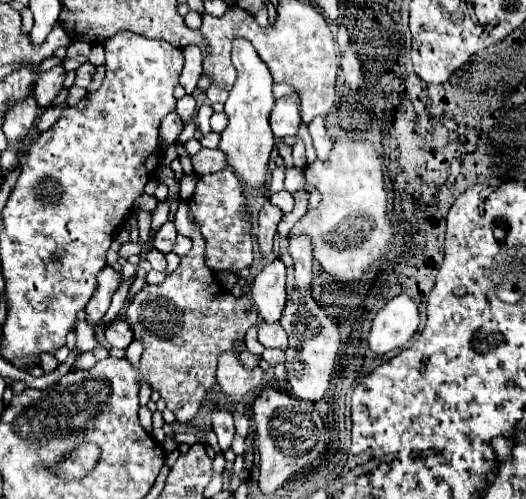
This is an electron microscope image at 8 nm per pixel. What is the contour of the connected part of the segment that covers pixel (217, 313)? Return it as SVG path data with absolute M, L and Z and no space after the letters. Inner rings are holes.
M182 202L178 206L174 224L180 234L192 238L192 250L182 256L178 270L168 274L162 284L146 284L136 294L136 298L126 306L126 322L130 324L134 338L144 346L142 360L140 360L142 378L152 386L152 390L160 392L162 400L166 402L166 408L174 412L178 422L190 422L200 412L206 394L216 386L216 362L218 362L220 354L224 354L228 350L234 352L246 368L256 368L260 364L262 356L252 354L248 350L236 352L236 342L242 342L248 328L258 324L258 312L248 294L242 294L236 298L226 288L220 288L214 272L204 264L206 242L204 242L202 234L194 228L186 202Z

